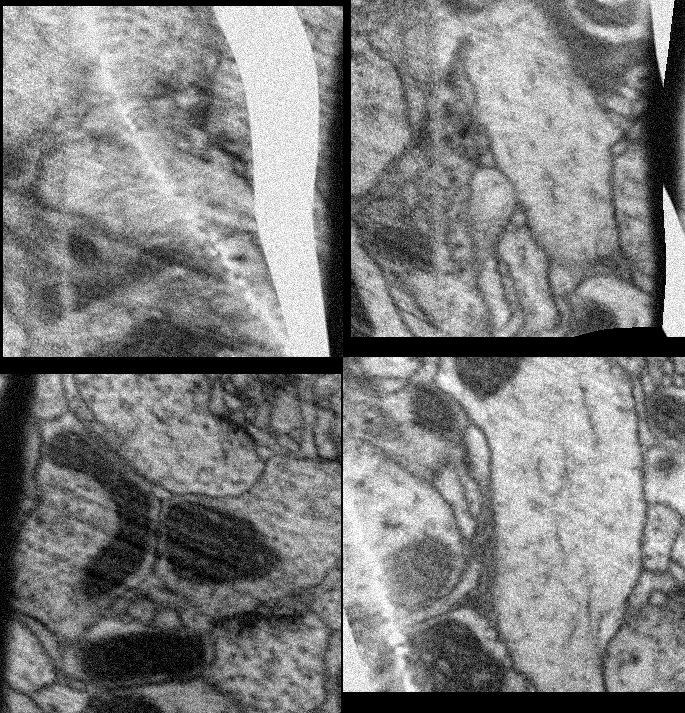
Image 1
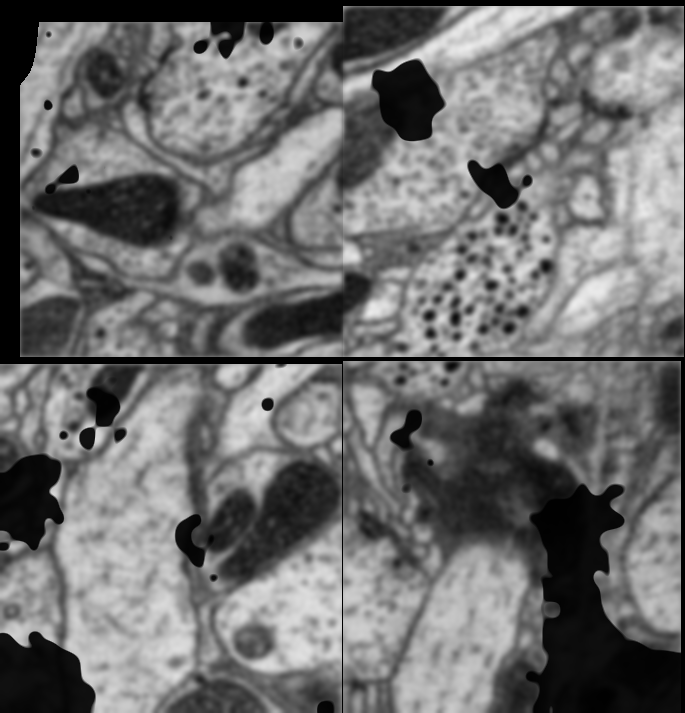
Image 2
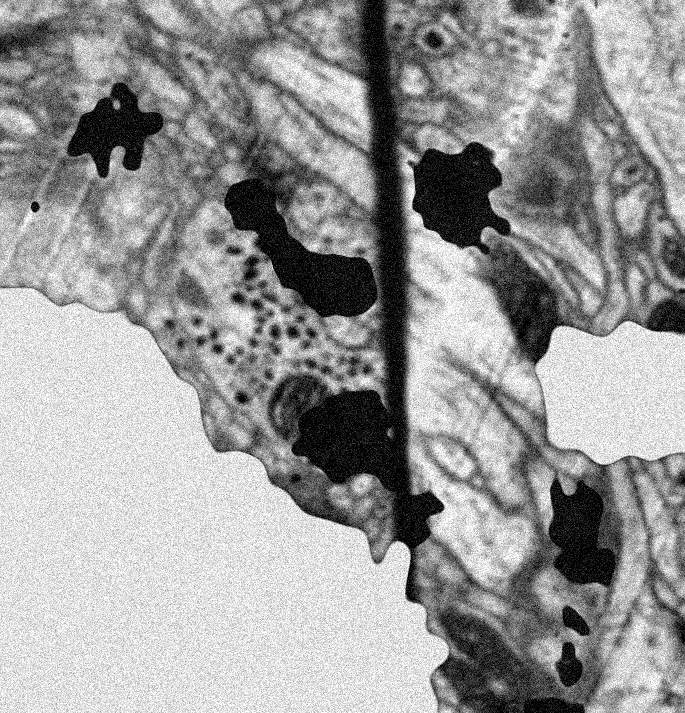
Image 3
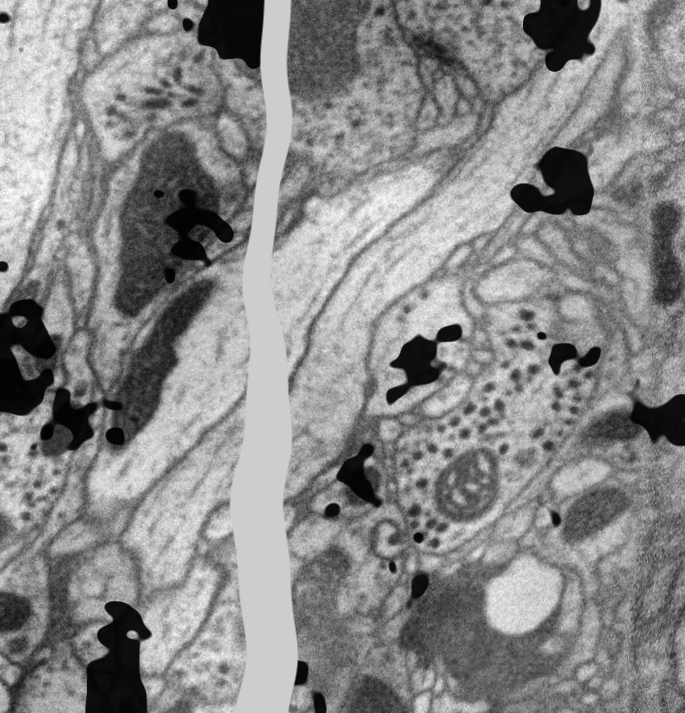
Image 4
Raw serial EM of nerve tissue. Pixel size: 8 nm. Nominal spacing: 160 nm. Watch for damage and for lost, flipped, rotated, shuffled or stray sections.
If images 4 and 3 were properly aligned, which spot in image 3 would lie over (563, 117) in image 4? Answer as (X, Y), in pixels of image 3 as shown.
(200, 49)

